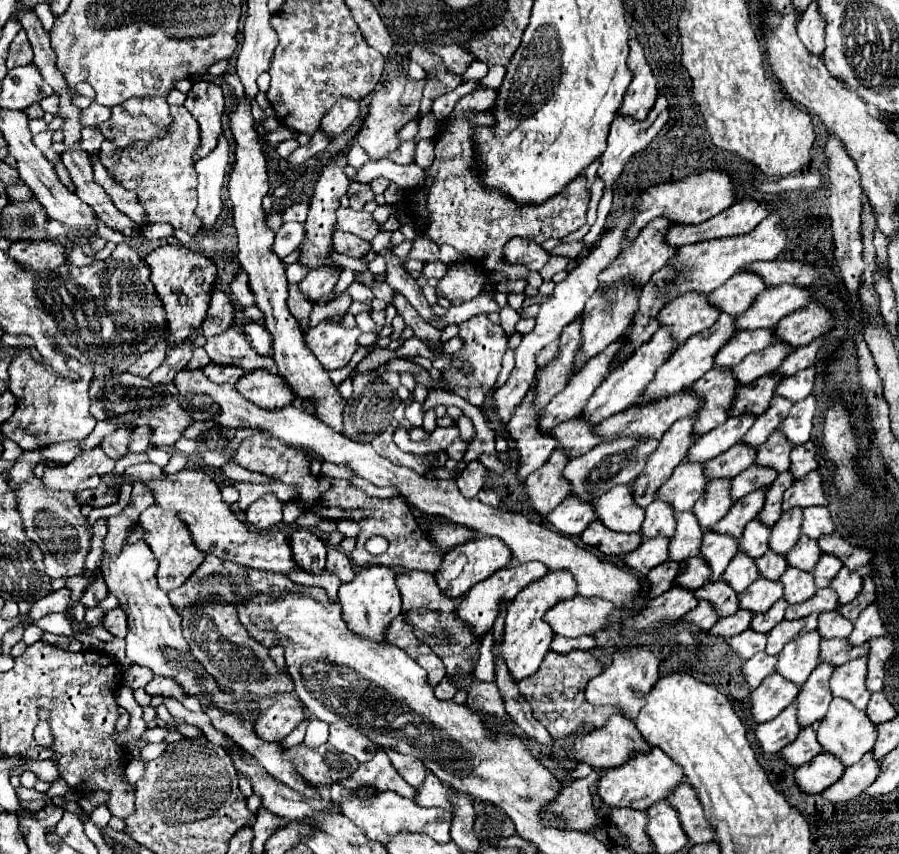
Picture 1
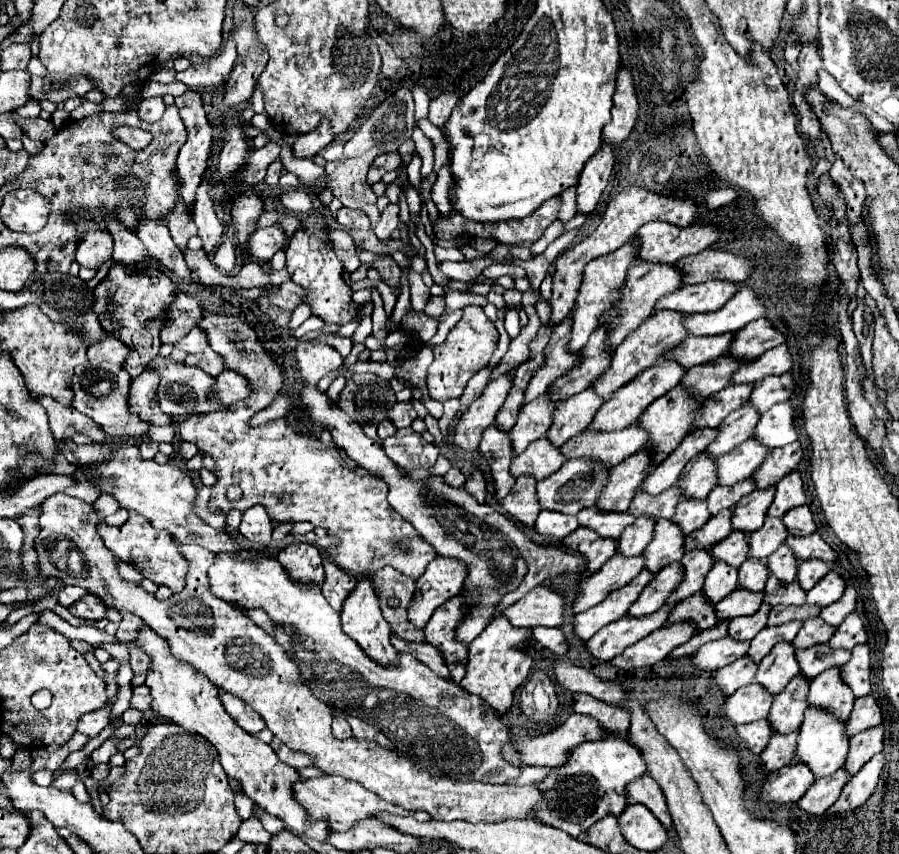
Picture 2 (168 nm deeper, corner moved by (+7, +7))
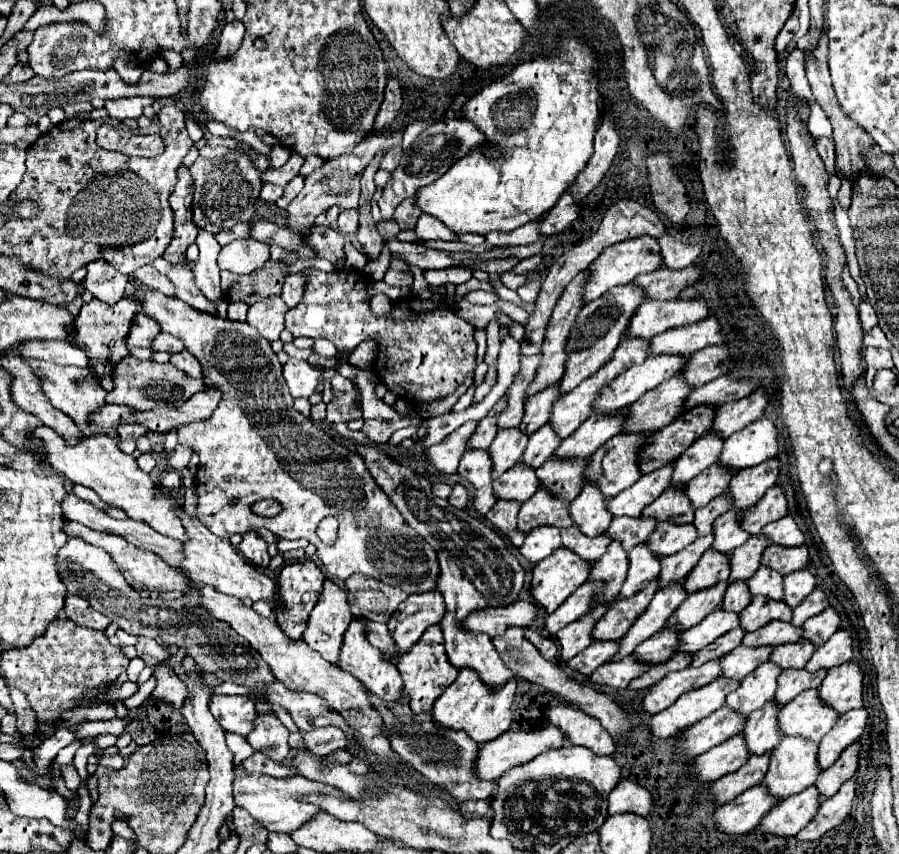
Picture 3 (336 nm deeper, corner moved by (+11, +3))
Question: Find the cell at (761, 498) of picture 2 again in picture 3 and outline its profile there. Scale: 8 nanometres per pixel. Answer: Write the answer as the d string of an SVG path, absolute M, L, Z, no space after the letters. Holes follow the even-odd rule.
M725 512L723 516L719 516L713 522L713 536L715 540L711 544L711 550L723 554L729 554L733 548L745 544L745 540L749 538L749 534L737 524L737 512Z

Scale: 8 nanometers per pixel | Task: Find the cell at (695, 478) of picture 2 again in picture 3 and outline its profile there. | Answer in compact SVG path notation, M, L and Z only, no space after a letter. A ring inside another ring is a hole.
M669 488L649 508L645 508L641 518L655 518L657 522L671 524L691 524L693 508L689 508L689 500L681 496L681 488Z

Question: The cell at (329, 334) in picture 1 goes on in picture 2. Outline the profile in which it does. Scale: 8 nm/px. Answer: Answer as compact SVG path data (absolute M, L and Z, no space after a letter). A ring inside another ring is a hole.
M299 340L297 348L297 368L301 376L309 382L319 382L327 372L343 364L343 356L325 342L311 342L311 340Z

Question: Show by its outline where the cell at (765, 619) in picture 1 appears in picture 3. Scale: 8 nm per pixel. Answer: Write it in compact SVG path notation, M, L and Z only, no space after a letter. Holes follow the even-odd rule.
M735 628L733 632L727 632L725 636L721 636L721 640L715 640L713 644L705 646L703 650L699 650L693 660L691 660L691 666L701 666L709 660L719 660L723 658L725 654L729 654L735 646L741 644L741 638L745 636L745 632L741 632L741 628Z

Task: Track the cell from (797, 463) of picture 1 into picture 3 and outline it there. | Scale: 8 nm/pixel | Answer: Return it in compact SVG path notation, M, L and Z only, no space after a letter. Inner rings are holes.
M771 458L765 464L759 464L757 468L745 468L745 472L739 472L733 476L729 484L729 496L733 500L731 510L741 512L745 508L751 508L761 500L761 496L775 486L775 480L779 476L779 460Z

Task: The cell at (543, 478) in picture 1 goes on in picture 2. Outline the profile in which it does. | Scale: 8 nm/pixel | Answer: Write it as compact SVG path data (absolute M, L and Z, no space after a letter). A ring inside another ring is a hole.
M519 476L509 496L501 500L501 506L523 524L533 526L537 514L541 512L541 504L537 500L537 480L533 476Z

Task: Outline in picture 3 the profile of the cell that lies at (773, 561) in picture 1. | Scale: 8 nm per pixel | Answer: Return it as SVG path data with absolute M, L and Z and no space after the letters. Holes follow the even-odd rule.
M731 582L729 588L727 588L727 594L721 602L721 610L727 610L727 612L741 612L747 604L751 602L751 596L749 596L749 590L745 588L745 582Z

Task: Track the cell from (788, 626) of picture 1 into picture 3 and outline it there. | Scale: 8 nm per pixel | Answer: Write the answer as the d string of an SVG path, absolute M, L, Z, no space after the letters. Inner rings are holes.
M743 644L733 648L729 654L721 658L721 674L723 678L743 680L757 664L763 664L773 648L745 648Z

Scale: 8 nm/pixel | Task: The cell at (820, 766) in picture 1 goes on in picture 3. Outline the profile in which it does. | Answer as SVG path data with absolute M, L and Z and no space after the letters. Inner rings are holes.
M761 784L753 786L713 812L715 828L723 834L747 834L775 804L775 800L769 800L769 796L765 796L765 788L761 788Z

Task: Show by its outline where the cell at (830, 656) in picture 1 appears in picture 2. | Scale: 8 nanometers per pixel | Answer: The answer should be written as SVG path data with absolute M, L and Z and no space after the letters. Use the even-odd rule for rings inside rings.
M827 642L811 646L811 648L803 648L797 652L797 660L801 664L801 674L805 674L809 678L815 678L817 674L821 674L827 668L843 666L849 658L851 658L849 650L831 648Z

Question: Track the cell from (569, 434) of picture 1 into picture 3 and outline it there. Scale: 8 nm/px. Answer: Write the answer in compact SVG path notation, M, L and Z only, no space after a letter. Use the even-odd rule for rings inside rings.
M515 464L501 478L493 480L493 496L497 500L529 500L537 492L537 476L533 476L533 472L533 468L521 468Z

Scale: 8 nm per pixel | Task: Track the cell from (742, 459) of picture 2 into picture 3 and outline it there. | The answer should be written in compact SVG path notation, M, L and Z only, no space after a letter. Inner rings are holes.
M717 464L705 468L705 472L697 474L693 480L689 480L689 484L685 484L683 492L689 498L691 506L703 508L705 504L709 504L713 498L725 494L725 488L729 488L729 480L733 476L725 476L725 472L717 472Z

